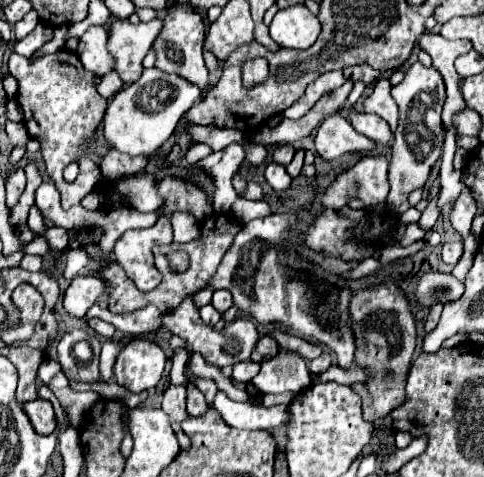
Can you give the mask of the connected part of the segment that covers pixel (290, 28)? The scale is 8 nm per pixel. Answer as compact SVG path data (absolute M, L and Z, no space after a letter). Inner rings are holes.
M292 6L286 10L280 10L272 24L270 24L270 36L280 48L292 48L292 50L306 50L310 48L320 34L320 22L306 6Z

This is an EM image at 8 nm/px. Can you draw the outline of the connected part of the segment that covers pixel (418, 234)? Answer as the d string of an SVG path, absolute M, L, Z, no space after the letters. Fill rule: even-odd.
M408 224L408 226L406 226L406 232L404 232L402 240L400 240L400 244L402 244L402 246L410 246L410 244L422 240L424 234L426 234L426 230L422 230L418 224Z

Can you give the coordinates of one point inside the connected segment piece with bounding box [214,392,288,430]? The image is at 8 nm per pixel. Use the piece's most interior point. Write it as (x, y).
(238, 415)

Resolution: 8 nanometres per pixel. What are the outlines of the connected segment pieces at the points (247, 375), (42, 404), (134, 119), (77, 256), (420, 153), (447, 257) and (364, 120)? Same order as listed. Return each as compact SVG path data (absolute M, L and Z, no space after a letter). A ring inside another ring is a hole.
M248 360L248 362L240 362L240 364L236 364L234 368L232 368L232 382L250 382L256 374L260 372L260 364L256 364L256 362L252 362L252 360Z
M36 398L32 402L26 402L22 404L24 412L28 414L34 430L38 434L52 434L54 428L56 428L56 414L52 410L52 404L48 400L42 400L42 398Z
M148 68L142 72L140 80L124 86L108 102L108 108L104 114L104 138L108 140L110 148L118 152L124 152L130 156L152 154L158 146L162 146L172 136L182 114L188 112L194 106L194 102L198 102L200 98L202 98L202 90L196 88L194 84L188 84L188 80L176 74L162 72L158 68ZM164 88L174 90L172 100L160 98L160 92Z
M72 248L72 250L66 250L66 258L68 258L68 266L64 270L64 276L68 280L72 280L88 262L90 262L90 256L86 254L86 250L82 248Z
M414 62L410 70L406 72L406 78L392 88L392 98L398 104L400 110L400 124L394 132L394 144L392 144L392 158L388 168L388 182L390 182L390 194L388 194L388 206L400 216L404 214L408 204L408 194L416 188L422 188L428 180L430 168L442 154L444 144L444 132L442 132L442 106L444 106L444 82L436 68L424 68L420 62Z
M446 242L442 248L442 260L446 264L456 264L462 256L462 242Z
M348 114L350 124L354 126L356 132L368 136L370 140L388 146L392 140L392 132L388 130L388 124L380 116L370 116L370 114Z

